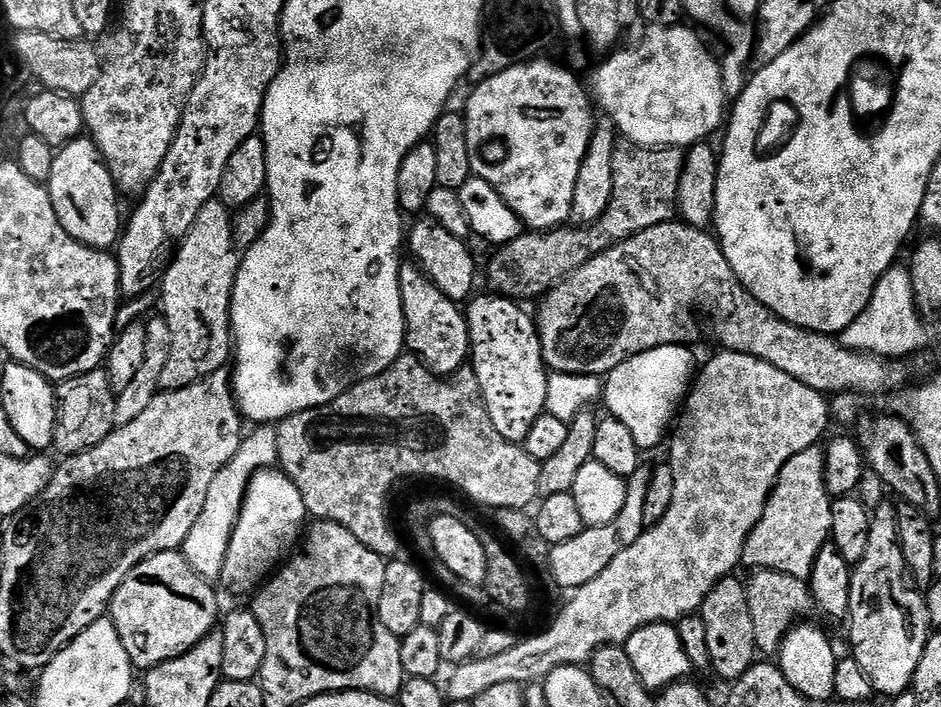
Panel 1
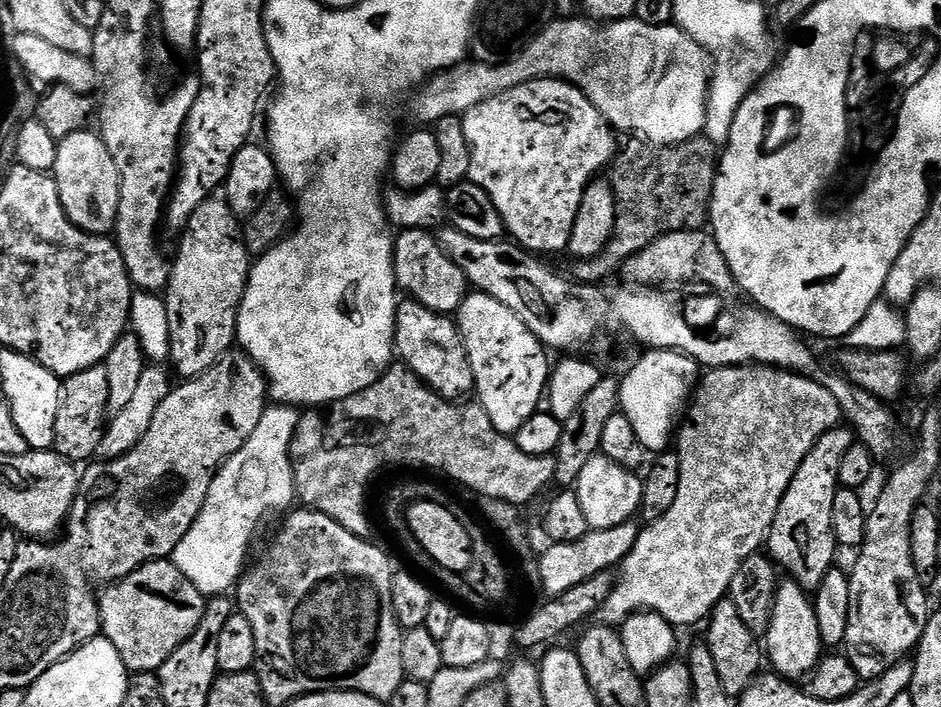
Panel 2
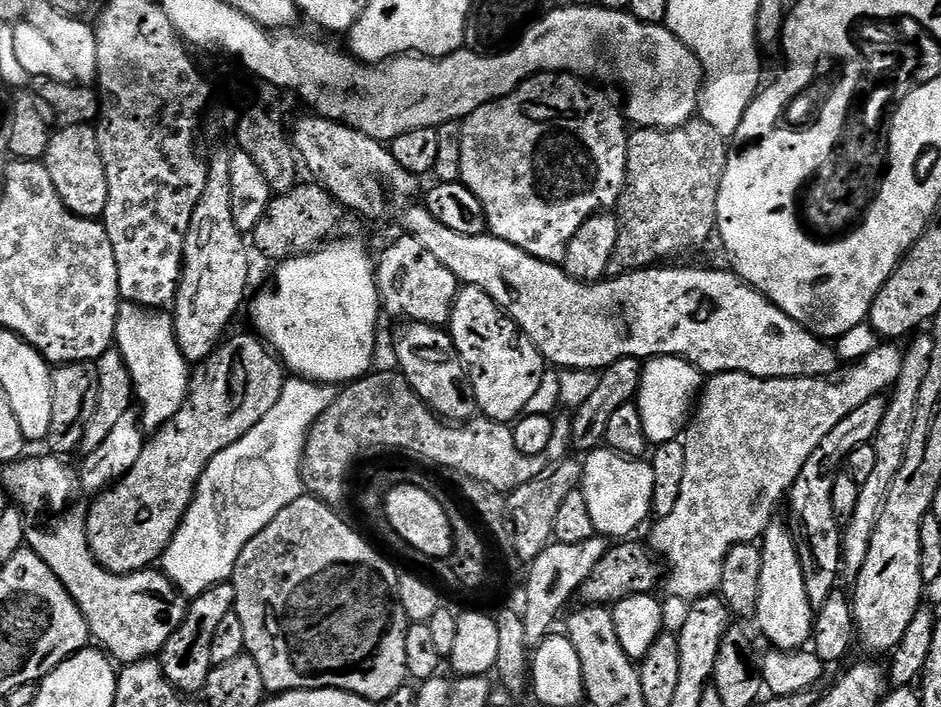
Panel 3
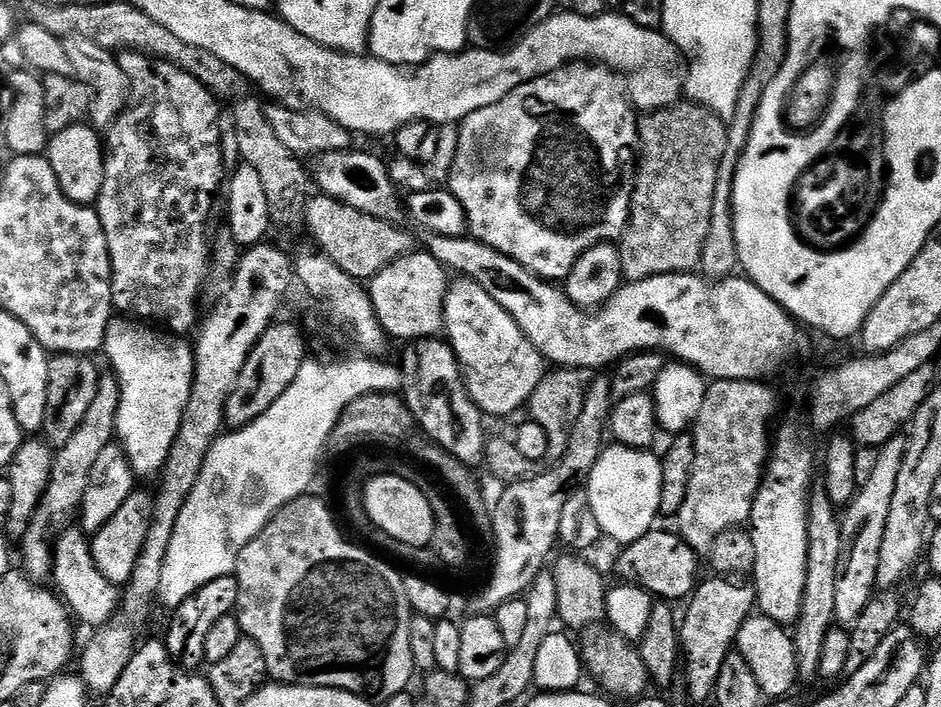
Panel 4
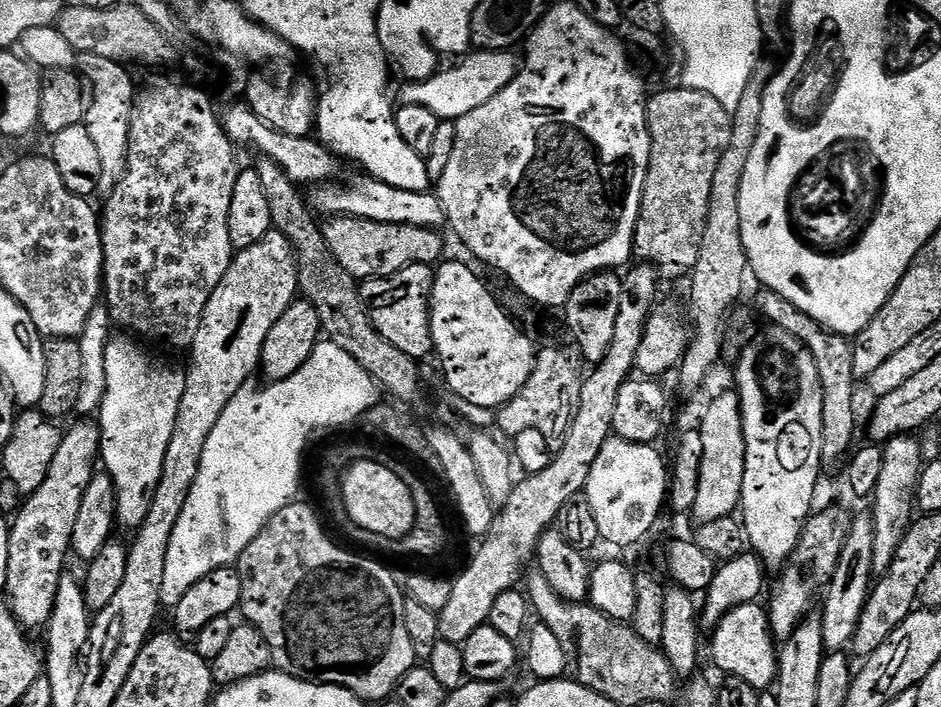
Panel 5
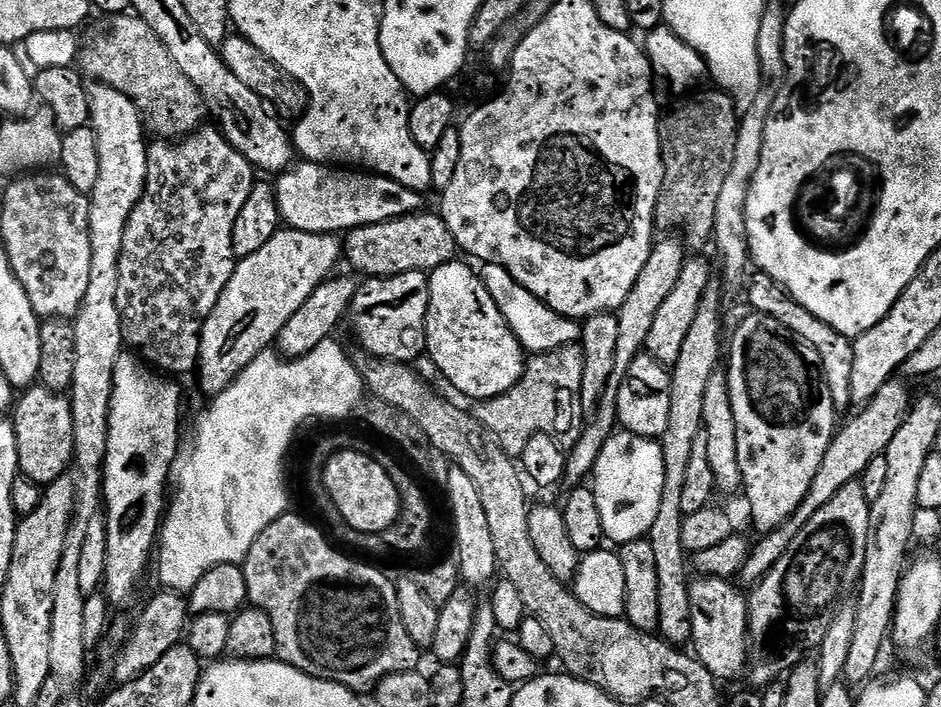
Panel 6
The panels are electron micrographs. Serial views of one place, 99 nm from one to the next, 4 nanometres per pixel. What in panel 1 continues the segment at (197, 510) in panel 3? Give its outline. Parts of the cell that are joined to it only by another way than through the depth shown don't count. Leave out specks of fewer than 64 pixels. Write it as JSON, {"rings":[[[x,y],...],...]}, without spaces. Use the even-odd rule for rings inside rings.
{"rings":[[[260,426],[243,437],[240,441],[238,454],[226,462],[226,466],[210,482],[210,490],[206,494],[206,506],[202,506],[202,514],[198,514],[198,522],[194,522],[194,530],[185,538],[182,551],[190,566],[199,576],[209,582],[219,581],[222,566],[226,562],[226,550],[230,546],[230,538],[234,526],[240,517],[240,507],[244,501],[244,494],[248,483],[257,472],[265,466],[277,463],[276,458],[276,430],[272,426]]]}

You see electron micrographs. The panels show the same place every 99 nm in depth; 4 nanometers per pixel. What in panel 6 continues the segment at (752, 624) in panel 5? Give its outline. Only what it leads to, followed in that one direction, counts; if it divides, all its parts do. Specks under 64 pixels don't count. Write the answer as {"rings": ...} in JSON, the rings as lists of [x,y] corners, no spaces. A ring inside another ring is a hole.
{"rings":[[[696,578],[690,583],[694,655],[714,674],[717,682],[743,677],[749,663],[748,600],[745,593],[736,592],[735,587],[735,583],[711,578]]]}

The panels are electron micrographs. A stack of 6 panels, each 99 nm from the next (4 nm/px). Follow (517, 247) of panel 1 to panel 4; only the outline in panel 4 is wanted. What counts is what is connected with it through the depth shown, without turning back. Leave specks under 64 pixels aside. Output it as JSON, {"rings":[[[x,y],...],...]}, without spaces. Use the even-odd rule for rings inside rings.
{"rings":[[[677,102],[669,108],[645,112],[639,121],[640,151],[636,185],[632,188],[632,209],[626,230],[618,241],[622,274],[628,282],[699,269],[702,245],[710,231],[710,214],[714,214],[714,186],[718,186],[718,166],[722,154],[726,154],[728,137],[728,125],[724,119],[695,102]]]}

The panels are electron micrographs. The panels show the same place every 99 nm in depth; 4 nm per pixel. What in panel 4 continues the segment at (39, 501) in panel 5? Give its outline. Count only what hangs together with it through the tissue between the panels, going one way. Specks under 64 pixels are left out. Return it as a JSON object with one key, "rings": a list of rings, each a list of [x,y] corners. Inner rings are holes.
{"rings":[[[101,375],[96,397],[94,402],[90,402],[90,408],[86,410],[82,424],[74,430],[74,434],[64,446],[55,449],[50,482],[43,496],[40,497],[40,505],[36,507],[36,513],[32,515],[32,521],[22,541],[22,547],[24,547],[22,572],[30,580],[44,582],[42,580],[47,581],[51,577],[52,548],[50,545],[54,540],[52,528],[59,529],[65,523],[63,520],[71,512],[73,515],[79,509],[82,498],[86,494],[86,486],[90,486],[90,470],[94,470],[94,462],[98,454],[102,454],[102,450],[106,450],[106,446],[113,443],[116,435],[116,411],[119,401],[120,383],[116,381],[115,375]]]}

